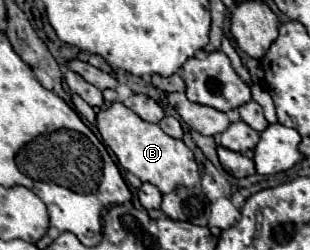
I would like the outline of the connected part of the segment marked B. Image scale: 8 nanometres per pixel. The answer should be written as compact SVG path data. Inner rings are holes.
M113 102L109 108L97 112L97 128L103 136L103 142L115 152L119 164L127 172L135 174L141 182L151 182L153 186L157 186L161 194L169 194L177 186L193 188L199 182L199 166L193 158L193 152L183 144L183 140L167 136L159 128L159 124L141 120L121 102Z

